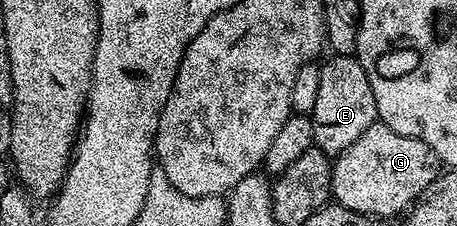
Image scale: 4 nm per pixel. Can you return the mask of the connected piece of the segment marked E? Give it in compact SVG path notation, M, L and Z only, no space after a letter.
M332 55L330 59L322 61L319 69L321 86L317 86L317 102L309 117L314 147L334 158L353 146L353 142L357 142L357 138L361 138L369 126L377 123L379 111L373 98L373 86L369 86L369 78L358 58Z

